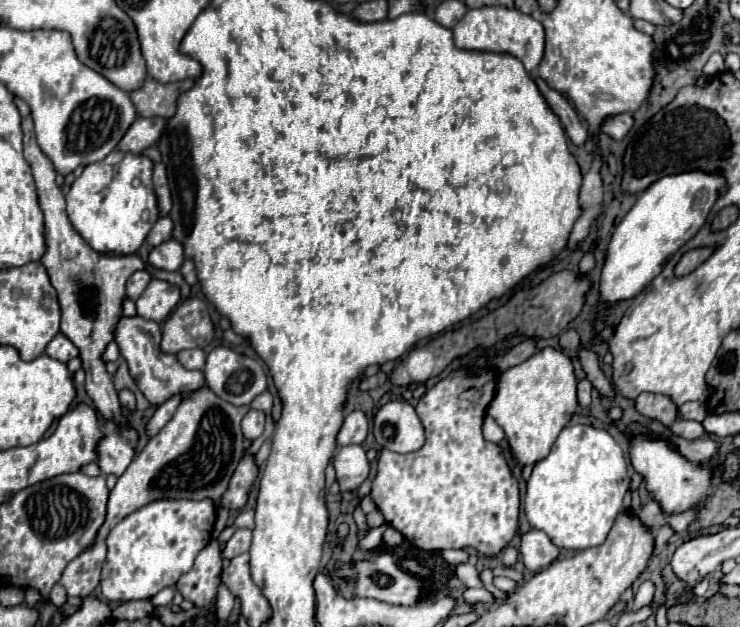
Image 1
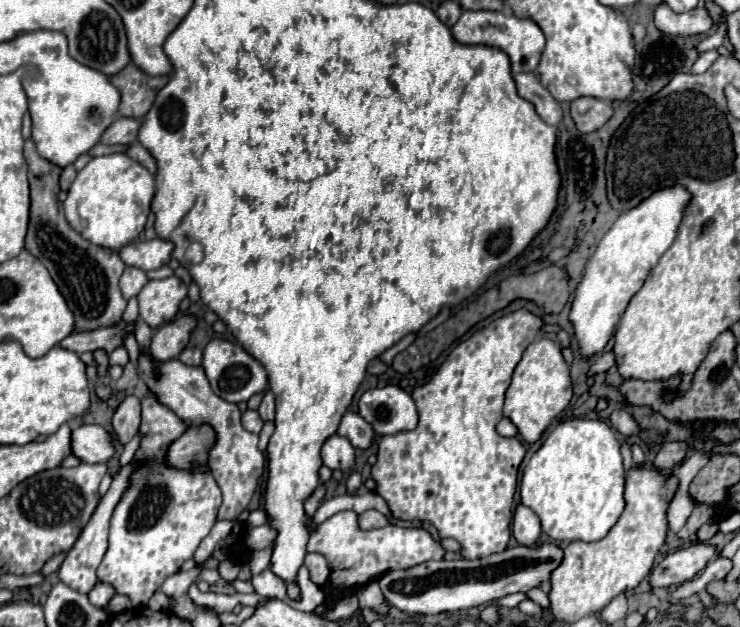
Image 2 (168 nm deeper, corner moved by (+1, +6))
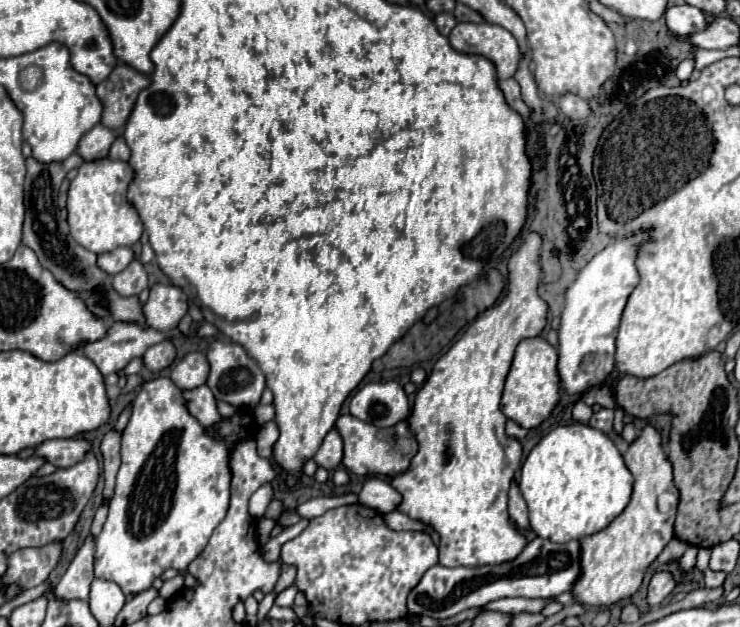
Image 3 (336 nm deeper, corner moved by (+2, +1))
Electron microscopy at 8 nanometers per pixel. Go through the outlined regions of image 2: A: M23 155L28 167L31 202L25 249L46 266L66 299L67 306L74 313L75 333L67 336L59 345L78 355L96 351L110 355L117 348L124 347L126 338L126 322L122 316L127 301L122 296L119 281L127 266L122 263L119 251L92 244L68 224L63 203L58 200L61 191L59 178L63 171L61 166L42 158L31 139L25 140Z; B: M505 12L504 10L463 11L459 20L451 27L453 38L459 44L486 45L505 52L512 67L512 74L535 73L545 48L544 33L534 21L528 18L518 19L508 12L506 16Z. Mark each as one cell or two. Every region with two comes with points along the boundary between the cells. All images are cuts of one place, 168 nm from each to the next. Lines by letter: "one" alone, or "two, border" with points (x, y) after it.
A: two, border (121, 319), (110, 325), (75, 331)
B: one

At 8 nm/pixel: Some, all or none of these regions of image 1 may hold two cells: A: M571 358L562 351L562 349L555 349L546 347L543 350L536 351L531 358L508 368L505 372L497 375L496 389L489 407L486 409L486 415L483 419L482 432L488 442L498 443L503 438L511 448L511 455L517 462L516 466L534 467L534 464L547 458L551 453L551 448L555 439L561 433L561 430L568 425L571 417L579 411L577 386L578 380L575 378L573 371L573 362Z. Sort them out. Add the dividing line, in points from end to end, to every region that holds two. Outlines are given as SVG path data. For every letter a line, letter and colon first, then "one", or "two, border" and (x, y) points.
A: two, border (486, 414), (488, 413), (502, 429), (504, 437)

